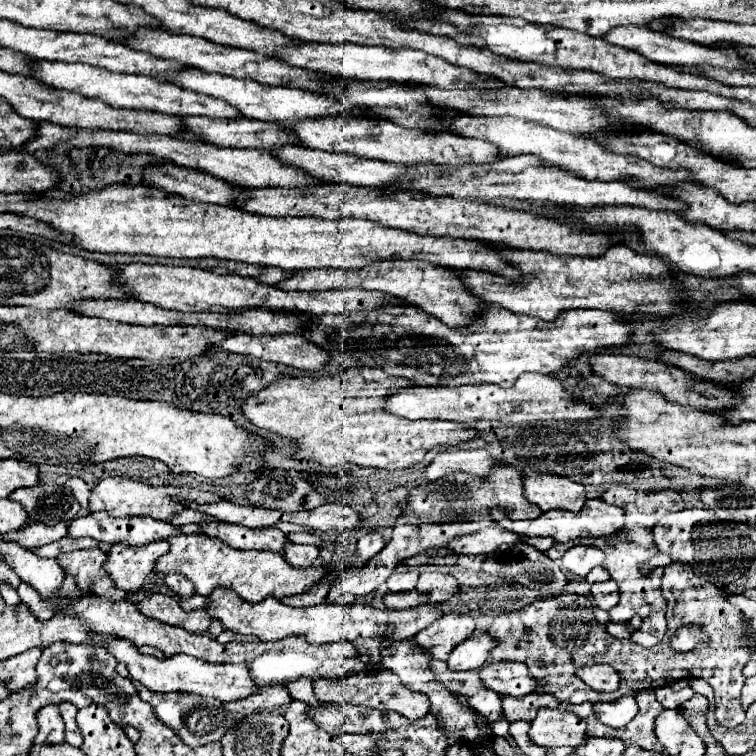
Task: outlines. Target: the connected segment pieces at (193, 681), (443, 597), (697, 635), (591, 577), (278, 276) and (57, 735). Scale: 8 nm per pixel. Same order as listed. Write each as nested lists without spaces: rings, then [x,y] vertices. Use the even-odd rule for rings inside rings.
[[[94,636],[94,640],[96,644],[104,646],[110,654],[114,654],[118,662],[124,662],[128,666],[132,680],[142,682],[152,692],[188,692],[196,696],[210,696],[224,702],[248,698],[252,692],[258,692],[258,686],[252,682],[250,668],[246,664],[208,664],[206,660],[196,660],[186,654],[154,660],[152,656],[142,656],[138,648],[134,648],[128,640],[118,640],[110,636]]]
[[[425,572],[420,574],[416,588],[426,590],[428,603],[443,603],[460,590],[460,585],[451,575]]]
[[[686,624],[686,626],[678,628],[678,632],[670,638],[670,646],[676,652],[688,652],[688,650],[694,650],[704,640],[706,640],[706,634],[700,630],[700,626]]]
[[[596,567],[592,569],[588,575],[585,577],[585,580],[590,584],[596,584],[596,583],[601,583],[609,580],[610,576],[608,572],[603,569],[602,567]]]
[[[268,266],[268,268],[262,268],[258,280],[260,280],[262,284],[270,284],[270,286],[272,286],[272,284],[278,284],[278,282],[282,282],[282,280],[286,280],[286,278],[292,278],[292,274],[294,274],[294,272],[286,272],[286,270]]]
[[[50,704],[38,710],[36,714],[38,722],[40,722],[40,730],[38,736],[34,738],[34,744],[64,744],[64,720],[58,712],[58,706]]]

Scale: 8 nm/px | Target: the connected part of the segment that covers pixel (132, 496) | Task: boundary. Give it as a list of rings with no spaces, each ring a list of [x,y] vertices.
[[[104,478],[92,488],[90,510],[92,512],[106,510],[106,512],[112,512],[112,516],[152,516],[154,520],[168,520],[170,514],[186,508],[182,502],[174,502],[172,496],[178,496],[180,500],[192,500],[192,502],[214,502],[220,498],[214,492],[204,492],[204,490],[194,490],[194,488],[150,486],[150,484],[134,482],[128,478]]]

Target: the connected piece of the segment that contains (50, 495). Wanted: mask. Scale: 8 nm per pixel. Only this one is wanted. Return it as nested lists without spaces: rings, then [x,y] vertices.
[[[40,480],[36,488],[18,488],[12,492],[10,500],[22,504],[32,522],[42,524],[58,524],[58,520],[70,522],[80,512],[80,504],[74,496],[58,488],[52,480]]]

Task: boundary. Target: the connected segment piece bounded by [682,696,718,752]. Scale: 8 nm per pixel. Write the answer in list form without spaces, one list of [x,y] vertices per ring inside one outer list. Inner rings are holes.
[[[696,696],[692,700],[688,700],[682,708],[684,712],[684,718],[690,722],[690,726],[696,730],[696,734],[704,740],[706,744],[706,752],[708,748],[714,748],[714,744],[718,744],[712,734],[708,732],[708,726],[706,726],[706,712],[708,712],[708,700],[704,696]],[[714,742],[714,744],[712,744]],[[712,744],[712,746],[710,746]]]

